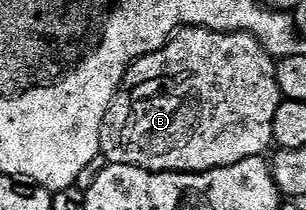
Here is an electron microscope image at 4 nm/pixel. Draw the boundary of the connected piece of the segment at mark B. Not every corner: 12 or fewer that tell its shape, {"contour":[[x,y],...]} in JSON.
{"contour":[[178,29],[125,72],[101,157],[206,173],[268,154],[277,61]]}

